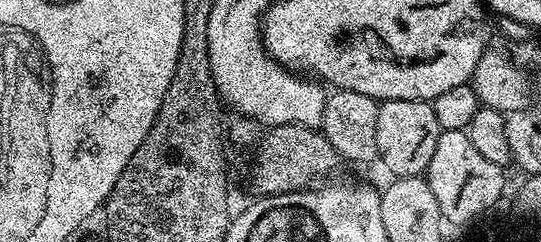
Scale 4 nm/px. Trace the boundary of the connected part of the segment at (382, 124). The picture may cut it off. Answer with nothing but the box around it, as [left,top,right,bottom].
[376,100,442,178]

